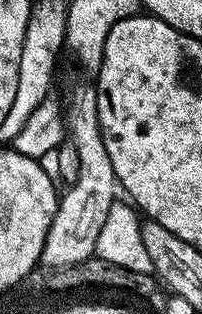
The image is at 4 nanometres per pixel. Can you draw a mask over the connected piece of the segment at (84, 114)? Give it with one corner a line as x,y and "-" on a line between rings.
90,82
79,83
68,93
67,103
65,99
65,122
69,143
75,146
79,176
67,192
62,192
53,225
49,225
41,260
42,266
47,269
77,265
92,258
95,255
97,236
101,234
101,225
105,225
109,209
117,202
113,161
109,161
109,152
101,137
101,125
97,117
97,93

